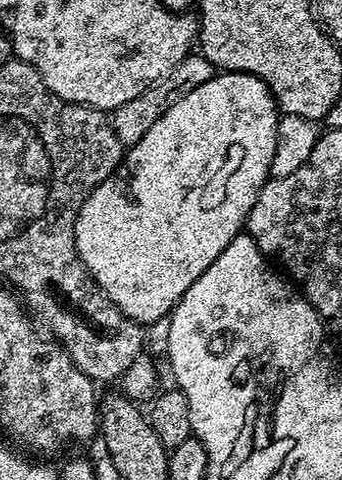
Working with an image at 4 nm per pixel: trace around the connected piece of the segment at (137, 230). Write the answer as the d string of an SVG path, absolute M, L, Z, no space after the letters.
M219 72L215 77L205 80L205 84L193 88L185 96L178 98L171 107L160 116L157 124L141 136L122 155L123 167L112 173L102 184L87 195L79 203L79 226L75 236L75 256L83 263L87 273L90 274L92 283L105 295L112 304L119 309L126 318L132 318L134 322L148 324L147 322L162 323L170 315L171 311L185 296L189 284L205 272L209 266L225 250L229 240L233 240L244 229L247 216L250 214L253 204L259 195L259 189L267 181L271 172L273 160L273 148L275 147L275 133L281 114L275 105L275 99L271 97L271 90L257 76L241 74L238 72Z

